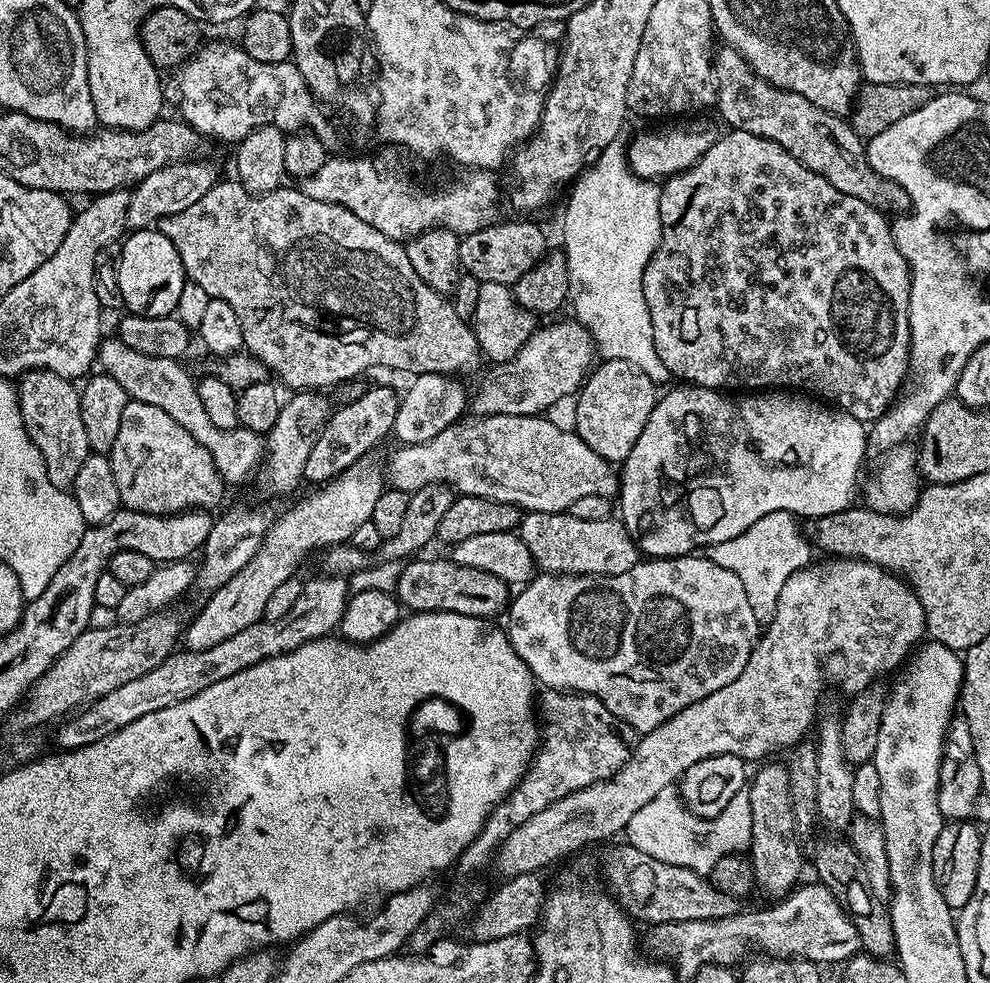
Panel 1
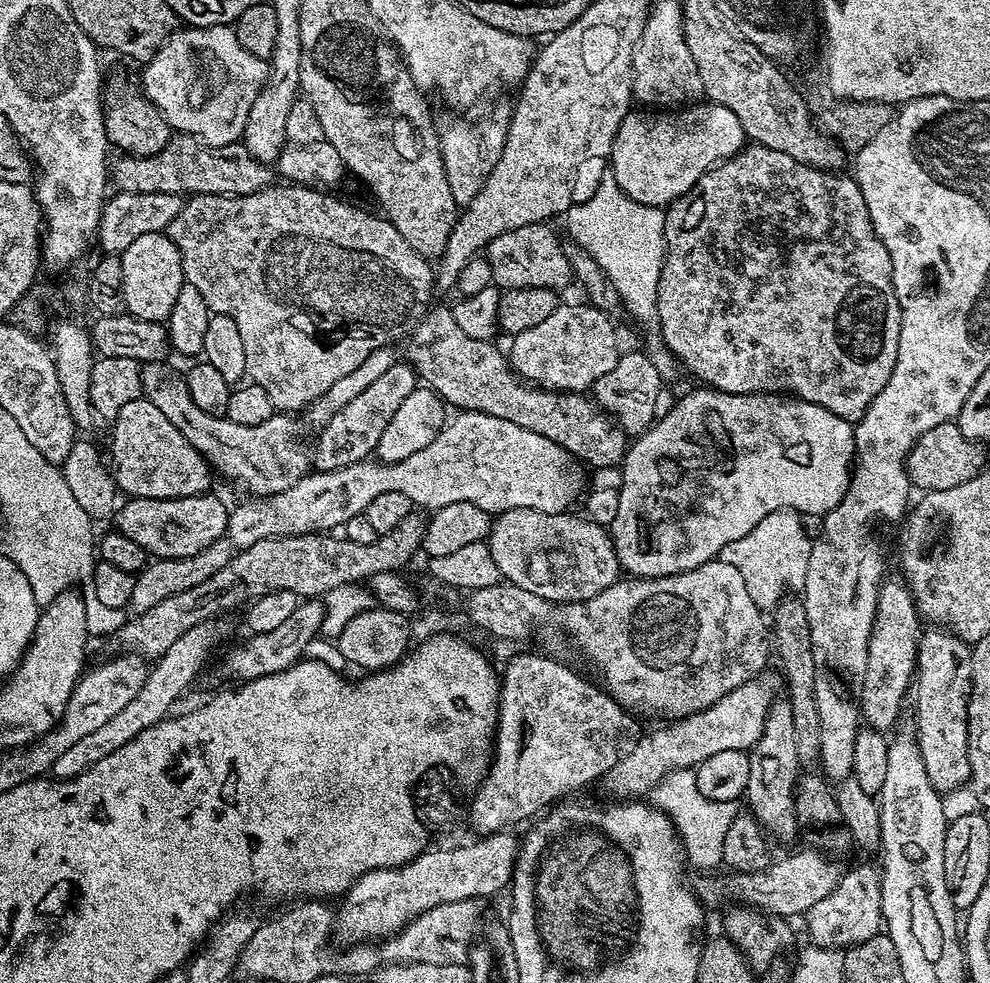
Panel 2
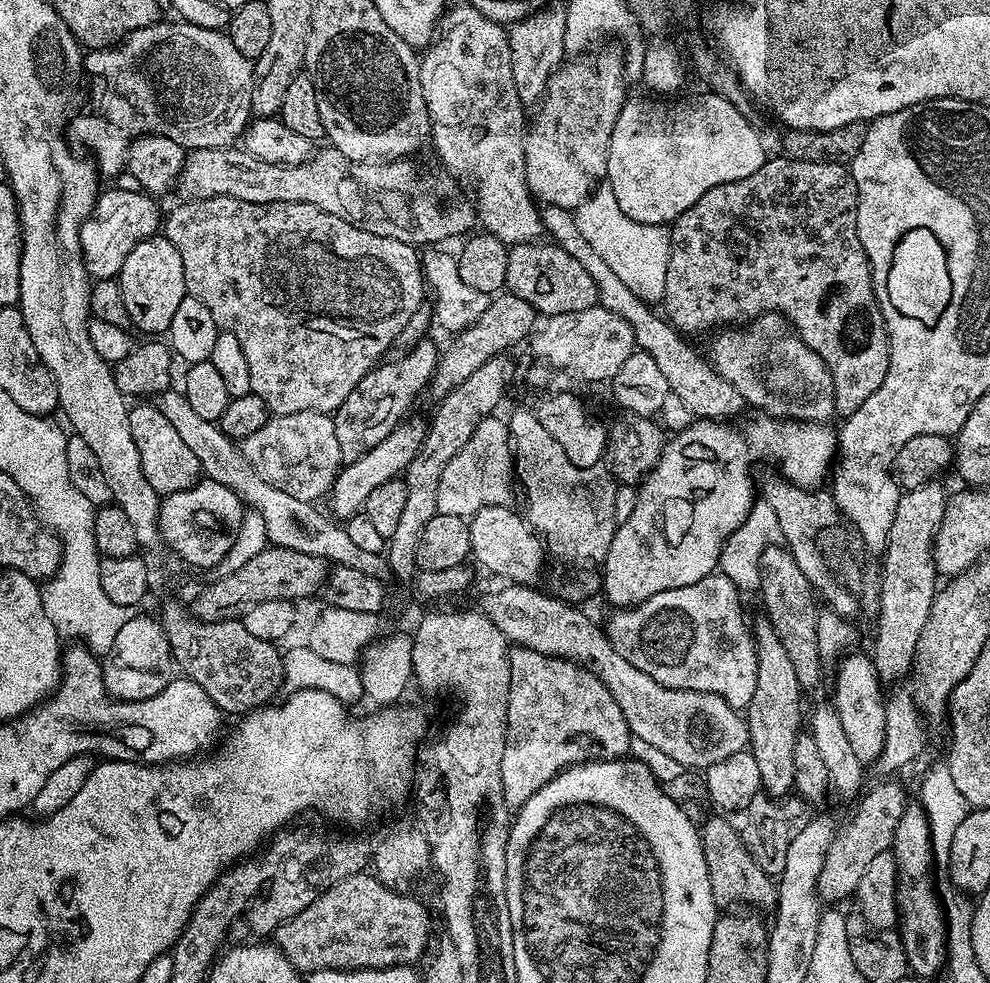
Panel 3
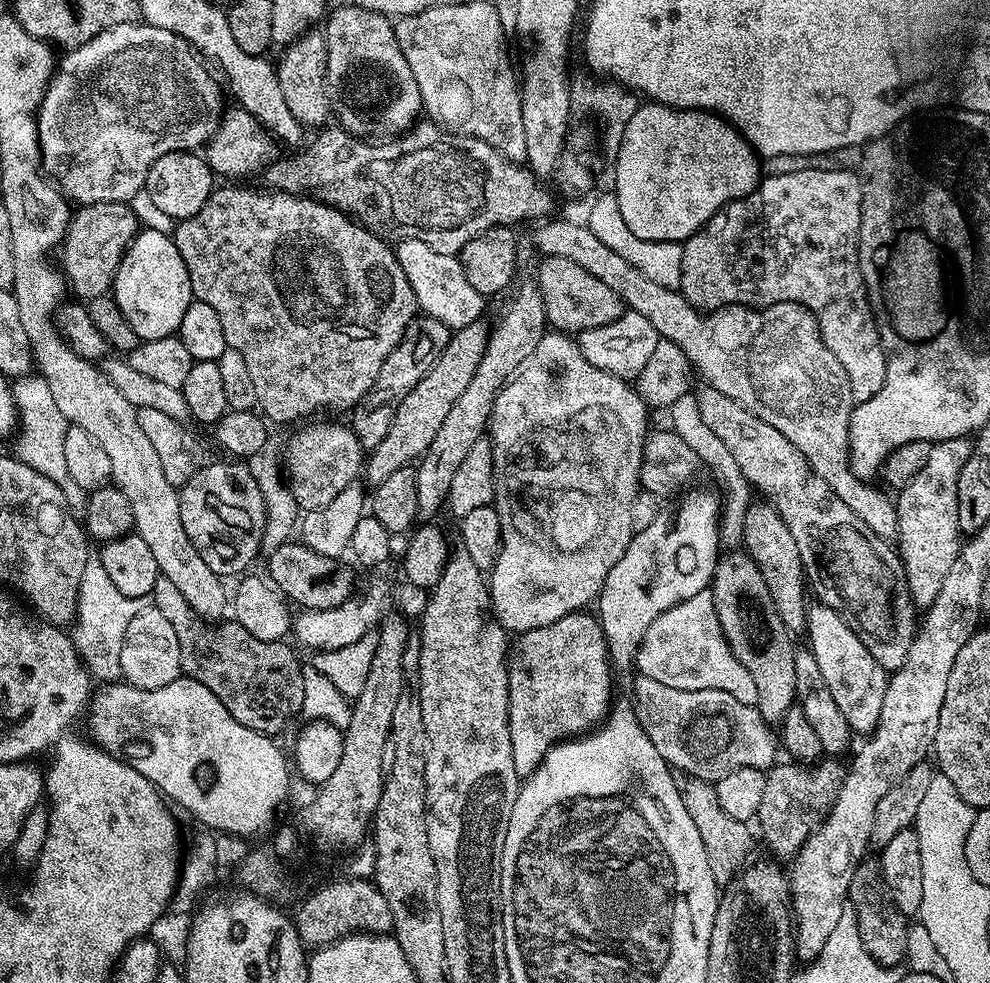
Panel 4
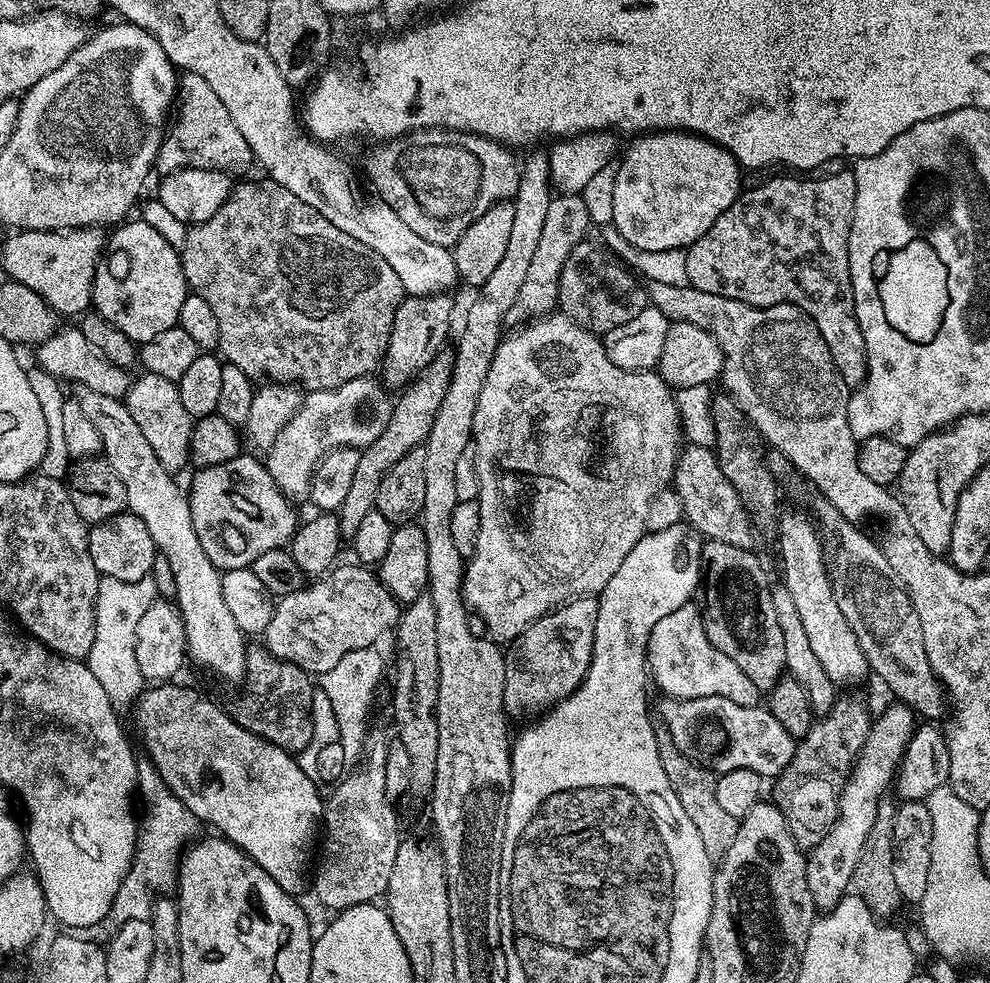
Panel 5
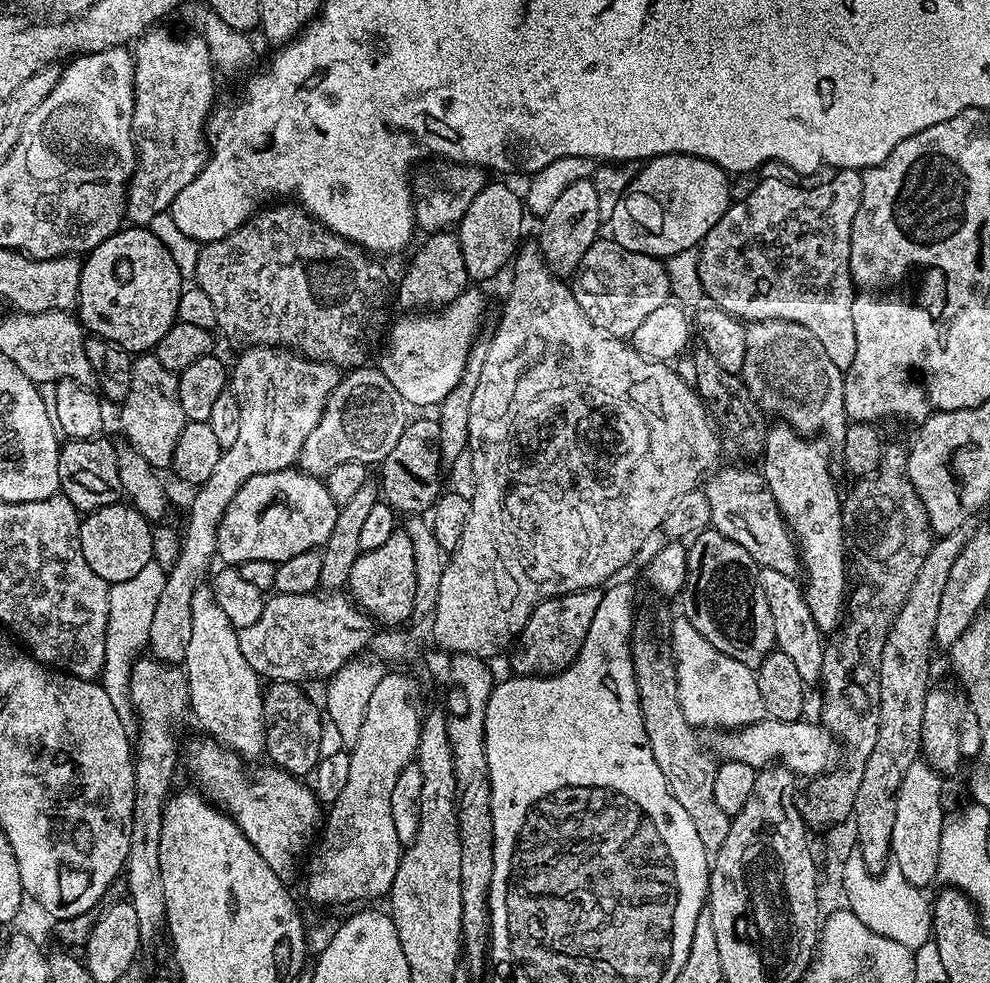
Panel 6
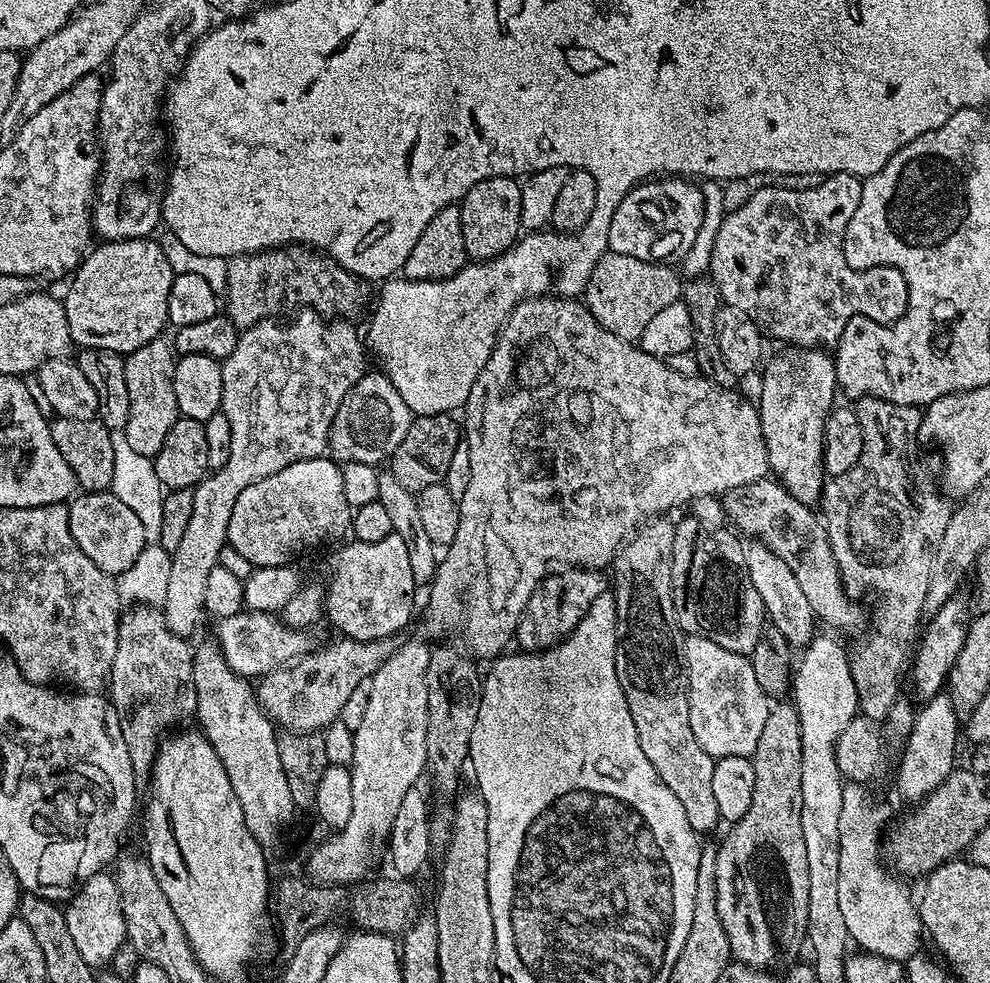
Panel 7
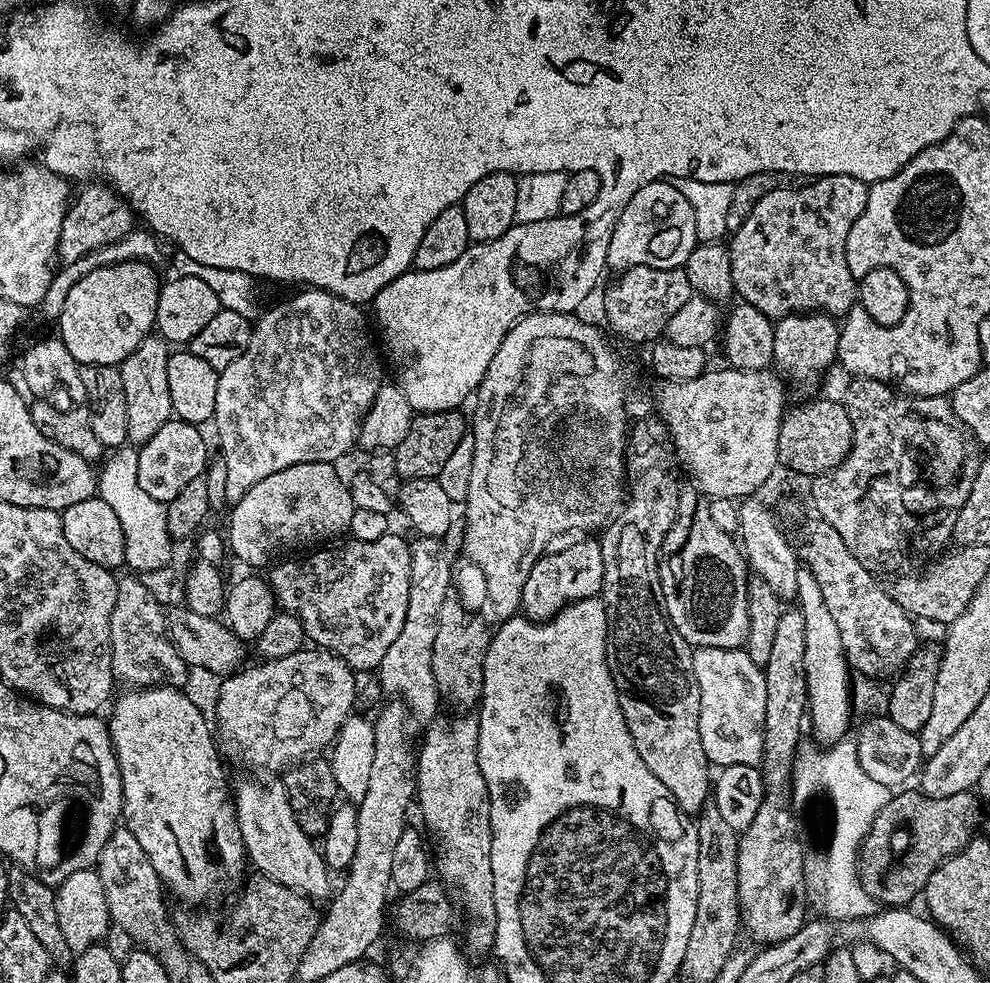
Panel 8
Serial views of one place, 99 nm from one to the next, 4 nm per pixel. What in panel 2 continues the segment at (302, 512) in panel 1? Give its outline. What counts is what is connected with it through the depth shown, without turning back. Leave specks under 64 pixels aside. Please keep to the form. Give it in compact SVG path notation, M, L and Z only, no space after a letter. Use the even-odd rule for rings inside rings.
M228 618L207 620L205 624L194 626L194 630L186 630L186 634L182 634L182 638L177 638L170 645L170 650L166 650L166 654L151 665L148 678L142 686L139 696L134 698L134 702L130 702L130 706L125 706L120 713L114 714L114 718L110 718L110 722L98 726L98 730L93 730L92 733L86 734L86 738L74 742L74 746L69 746L58 757L58 762L54 762L51 775L57 781L73 780L78 774L90 770L90 766L102 762L102 758L110 758L110 754L114 754L114 750L126 746L126 742L130 742L138 734L142 734L142 730L165 719L173 711L172 703L195 682L196 675L203 670L204 663L212 656L212 651L231 632L232 624Z

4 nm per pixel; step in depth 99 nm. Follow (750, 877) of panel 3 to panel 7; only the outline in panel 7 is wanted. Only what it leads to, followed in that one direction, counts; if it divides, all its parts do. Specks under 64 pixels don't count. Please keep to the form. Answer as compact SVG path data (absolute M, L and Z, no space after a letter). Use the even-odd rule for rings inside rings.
M652 518L643 526L637 528L635 533L621 544L620 551L616 553L616 558L610 565L610 591L616 607L616 669L618 670L618 682L622 686L622 694L626 694L626 706L630 706L630 714L634 718L634 730L638 730L638 742L642 746L642 754L646 754L646 758L650 758L650 766L654 766L658 778L662 778L662 782L666 782L666 786L670 786L670 794L674 794L674 798L678 798L678 802L682 802L682 810L686 810L686 822L690 822L690 826L697 834L705 834L704 832L714 831L716 824L721 823L718 805L714 798L714 766L716 760L710 754L706 754L706 750L702 750L702 746L698 746L698 738L694 738L694 730L690 730L690 689L688 688L688 675L682 659L682 633L679 624L676 622L674 598L672 597L672 577L674 575L672 555L675 552L675 526L668 521L668 518Z

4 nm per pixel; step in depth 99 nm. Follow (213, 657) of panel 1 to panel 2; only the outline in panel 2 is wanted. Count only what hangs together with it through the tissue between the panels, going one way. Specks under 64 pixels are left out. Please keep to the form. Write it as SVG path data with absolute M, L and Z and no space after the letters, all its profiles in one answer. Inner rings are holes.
M312 598L307 602L302 602L282 622L282 626L274 630L257 632L249 635L245 644L240 644L237 648L232 648L224 656L224 661L220 664L220 676L228 682L243 682L245 680L257 680L270 674L278 674L287 668L293 668L305 659L304 651L310 642L321 635L320 627L324 617L324 606L319 599Z

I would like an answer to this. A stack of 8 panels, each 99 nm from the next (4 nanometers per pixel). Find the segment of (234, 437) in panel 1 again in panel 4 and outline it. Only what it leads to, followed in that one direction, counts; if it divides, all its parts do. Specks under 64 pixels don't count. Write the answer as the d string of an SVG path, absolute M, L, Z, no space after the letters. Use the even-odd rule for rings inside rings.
M312 424L309 428L300 429L288 440L287 486L301 509L321 508L326 506L326 502L331 502L337 494L342 494L342 490L346 490L346 486L357 483L365 460L365 449L360 447L358 438L351 427L344 425L343 428L340 424Z

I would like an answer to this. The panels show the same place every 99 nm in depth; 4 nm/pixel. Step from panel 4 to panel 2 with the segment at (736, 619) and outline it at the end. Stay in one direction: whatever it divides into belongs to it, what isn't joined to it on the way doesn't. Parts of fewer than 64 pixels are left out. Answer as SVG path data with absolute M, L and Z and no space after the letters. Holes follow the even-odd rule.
M786 698L772 701L766 714L764 733L748 752L748 761L750 774L746 789L747 811L755 816L765 832L773 837L781 836L782 839L788 840L792 835L797 835L796 782L802 775L802 769L794 743L794 714Z

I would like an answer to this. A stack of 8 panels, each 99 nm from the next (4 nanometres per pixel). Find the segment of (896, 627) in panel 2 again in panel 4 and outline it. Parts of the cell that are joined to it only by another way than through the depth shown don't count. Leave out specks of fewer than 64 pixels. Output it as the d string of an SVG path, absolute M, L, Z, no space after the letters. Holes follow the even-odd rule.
M966 436L933 443L926 466L914 474L907 486L899 489L894 500L902 580L911 603L920 610L928 609L934 598L938 598L938 590L942 590L942 582L946 582L946 574L950 574L950 566L954 566L954 558L958 558L962 547L958 526L958 474L970 458L972 445L973 441Z

